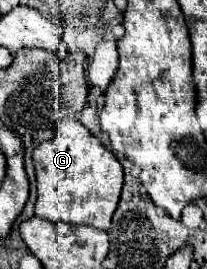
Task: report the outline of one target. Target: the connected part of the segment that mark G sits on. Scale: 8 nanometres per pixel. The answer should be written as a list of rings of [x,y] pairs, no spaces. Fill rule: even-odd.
[[[61,120],[53,138],[33,150],[37,204],[35,216],[51,222],[85,224],[107,230],[123,188],[123,168],[79,120]]]

